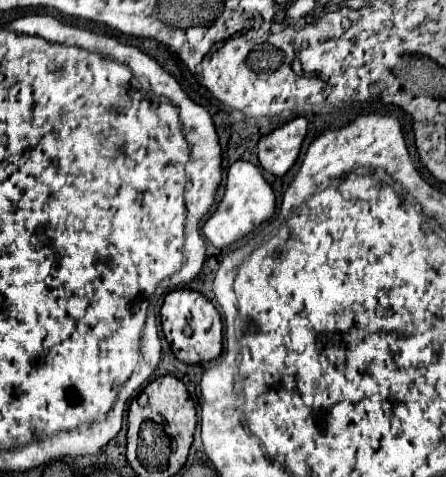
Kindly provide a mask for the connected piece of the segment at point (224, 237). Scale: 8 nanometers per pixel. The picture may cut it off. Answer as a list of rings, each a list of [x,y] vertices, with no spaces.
[[[237,160],[227,172],[223,200],[217,204],[215,212],[207,218],[201,230],[215,248],[227,248],[239,238],[243,238],[245,234],[249,234],[261,222],[269,220],[273,212],[275,212],[275,194],[271,186],[267,184],[267,180],[261,176],[261,172],[251,162]]]

